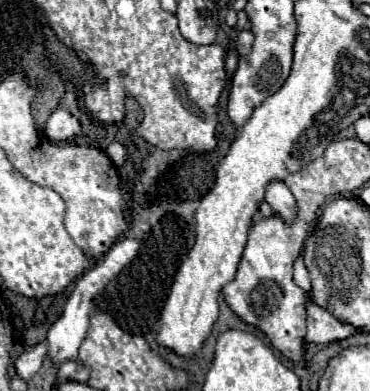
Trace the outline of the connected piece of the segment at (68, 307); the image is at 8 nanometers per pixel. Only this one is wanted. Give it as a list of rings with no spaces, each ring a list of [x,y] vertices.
[[[123,237],[119,239],[103,257],[103,261],[99,261],[95,267],[91,267],[87,273],[83,273],[69,297],[69,301],[65,303],[63,307],[63,313],[59,315],[59,319],[51,325],[49,329],[49,335],[47,335],[47,343],[49,343],[49,357],[55,365],[67,361],[67,359],[77,359],[77,349],[81,345],[81,341],[85,339],[85,333],[87,333],[87,327],[89,327],[89,319],[91,319],[91,313],[95,309],[95,299],[99,297],[99,293],[103,291],[103,287],[137,255],[139,251],[139,241],[137,239],[129,239],[129,237]]]

